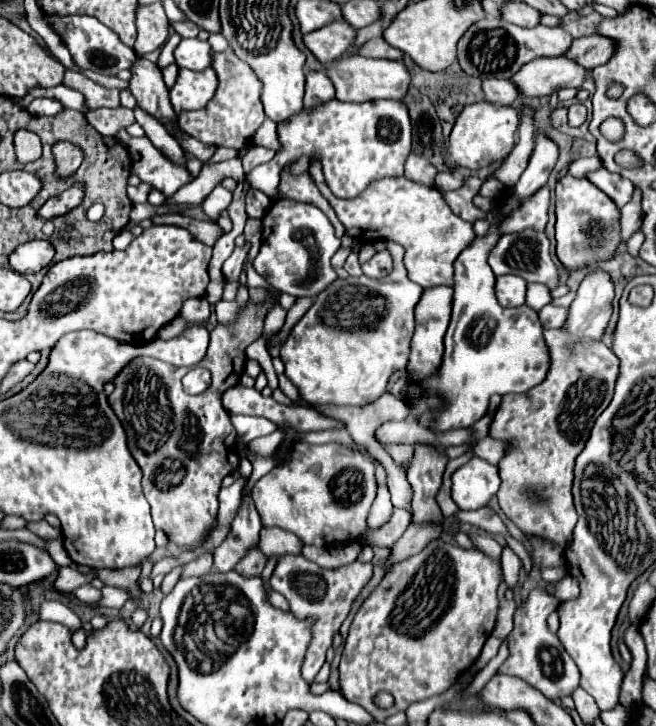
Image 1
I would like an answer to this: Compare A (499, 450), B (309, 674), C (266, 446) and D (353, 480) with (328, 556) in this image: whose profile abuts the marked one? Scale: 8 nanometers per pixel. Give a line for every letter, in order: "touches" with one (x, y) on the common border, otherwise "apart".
A: apart
B: touches (325, 567)
C: apart
D: touches (331, 544)

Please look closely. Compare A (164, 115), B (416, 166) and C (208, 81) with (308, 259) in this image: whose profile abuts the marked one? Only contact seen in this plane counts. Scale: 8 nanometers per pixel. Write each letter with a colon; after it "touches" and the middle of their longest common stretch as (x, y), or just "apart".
A: apart
B: apart
C: apart

